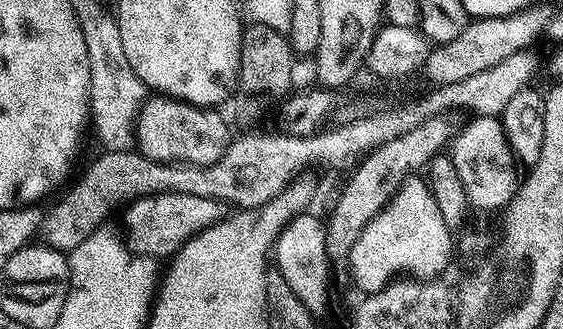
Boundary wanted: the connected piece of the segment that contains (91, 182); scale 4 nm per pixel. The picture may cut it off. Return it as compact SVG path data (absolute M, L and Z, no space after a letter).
M534 50L518 51L505 57L505 61L497 61L489 69L481 73L473 73L473 77L465 77L465 81L457 81L453 85L439 85L428 93L424 99L407 103L404 107L384 109L377 114L355 120L352 123L340 122L332 131L310 133L307 135L255 135L259 133L243 133L232 138L225 153L213 161L213 165L193 165L192 163L162 163L145 157L137 149L130 151L104 150L83 171L83 176L72 182L62 192L63 196L48 209L42 212L39 220L38 238L54 251L70 253L85 241L93 232L100 230L107 219L107 214L114 207L122 208L132 201L148 195L161 193L193 193L193 197L209 197L217 199L225 205L236 203L239 209L250 209L265 205L277 193L286 189L300 173L306 172L310 163L347 163L356 160L362 153L380 147L385 141L393 141L393 137L401 137L409 133L421 121L443 112L465 107L476 116L502 116L505 105L523 87L532 82L531 78L539 71L539 59Z

